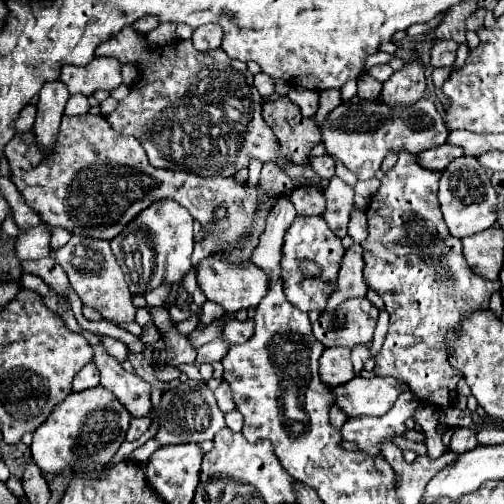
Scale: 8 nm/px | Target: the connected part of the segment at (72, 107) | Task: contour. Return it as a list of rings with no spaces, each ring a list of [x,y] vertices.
[[[71,95],[65,105],[65,115],[85,115],[89,111],[89,101],[85,95]]]

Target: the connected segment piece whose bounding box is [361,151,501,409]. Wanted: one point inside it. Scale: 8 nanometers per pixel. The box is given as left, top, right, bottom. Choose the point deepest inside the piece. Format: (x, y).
(411, 260)

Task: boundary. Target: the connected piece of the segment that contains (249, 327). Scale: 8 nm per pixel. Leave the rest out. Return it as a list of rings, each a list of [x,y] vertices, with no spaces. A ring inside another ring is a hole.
[[[229,317],[227,323],[223,323],[223,335],[221,337],[227,339],[227,343],[237,345],[237,343],[249,341],[251,335],[253,335],[253,331],[255,331],[255,323],[251,319],[247,319],[245,323],[241,323],[241,321]]]

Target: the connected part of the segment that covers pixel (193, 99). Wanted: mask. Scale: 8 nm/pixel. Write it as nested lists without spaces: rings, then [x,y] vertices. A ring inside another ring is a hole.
[[[125,27],[115,39],[101,43],[95,55],[113,57],[119,63],[131,63],[137,65],[139,71],[143,71],[139,80],[131,86],[131,89],[138,91],[130,90],[131,95],[119,101],[119,107],[107,117],[107,121],[121,135],[131,135],[139,139],[153,167],[191,171],[203,177],[215,177],[215,175],[235,175],[239,169],[247,167],[253,157],[257,157],[263,163],[267,161],[279,163],[293,179],[305,179],[303,183],[297,183],[297,187],[305,185],[305,187],[319,187],[319,191],[327,189],[329,181],[315,175],[311,167],[293,167],[291,161],[279,155],[279,143],[261,115],[263,103],[259,91],[253,85],[253,73],[247,69],[245,63],[231,59],[223,49],[197,51],[191,39],[183,41],[183,49],[177,49],[177,45],[149,47],[145,35],[139,35],[133,27]]]

